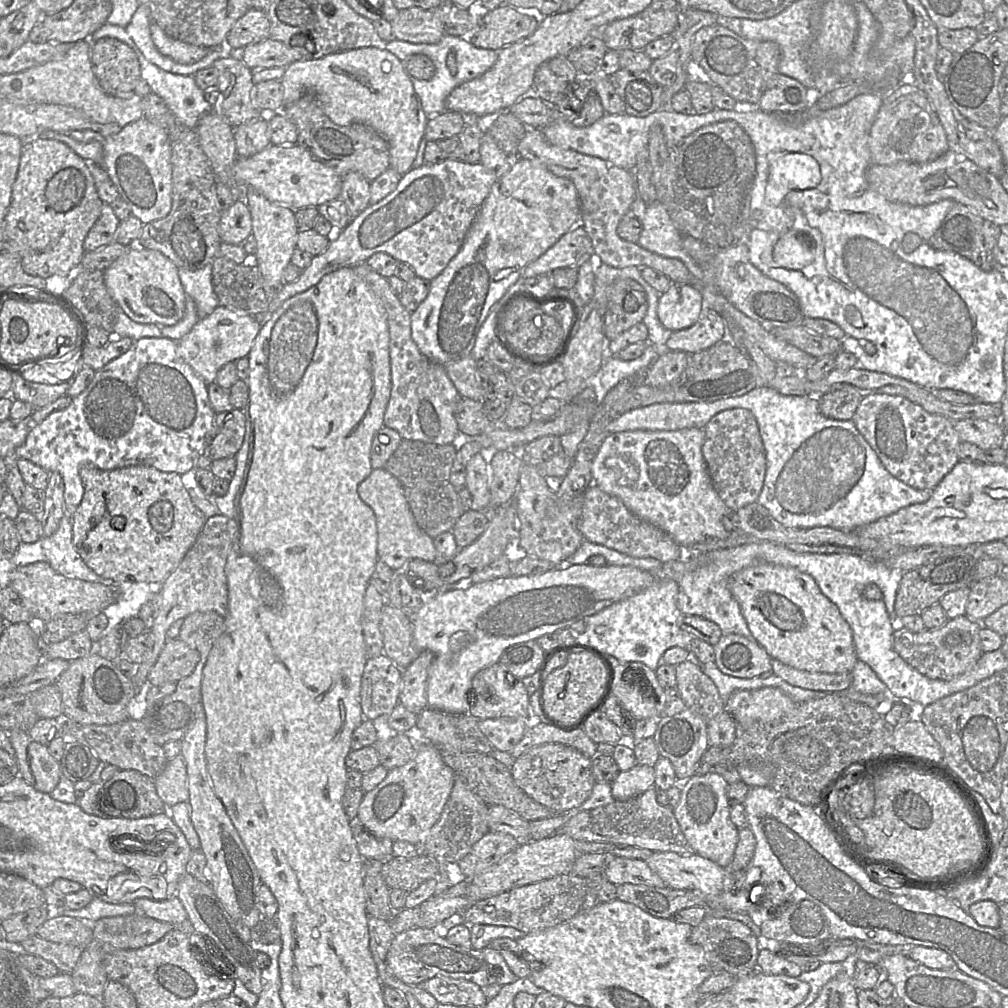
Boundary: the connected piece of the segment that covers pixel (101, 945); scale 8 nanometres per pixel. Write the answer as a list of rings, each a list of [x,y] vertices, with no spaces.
[[[140,912],[127,916],[104,917],[92,924],[92,941],[84,948],[73,972],[70,974],[77,993],[102,999],[109,982],[105,971],[106,955],[115,950],[139,949],[159,941],[175,925],[148,917]]]

